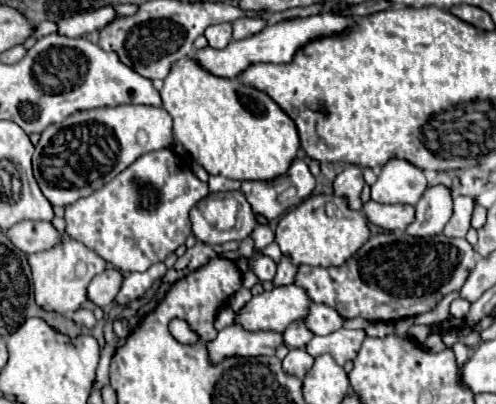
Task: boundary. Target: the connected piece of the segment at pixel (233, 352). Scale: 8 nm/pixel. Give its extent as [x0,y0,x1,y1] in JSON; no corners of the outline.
[208,326,284,364]

